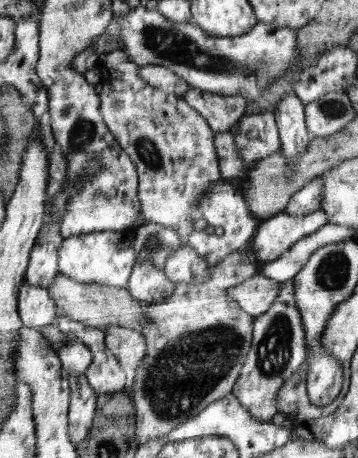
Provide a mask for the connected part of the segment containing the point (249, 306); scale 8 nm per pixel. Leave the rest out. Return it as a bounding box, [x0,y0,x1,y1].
[228,272,282,318]

